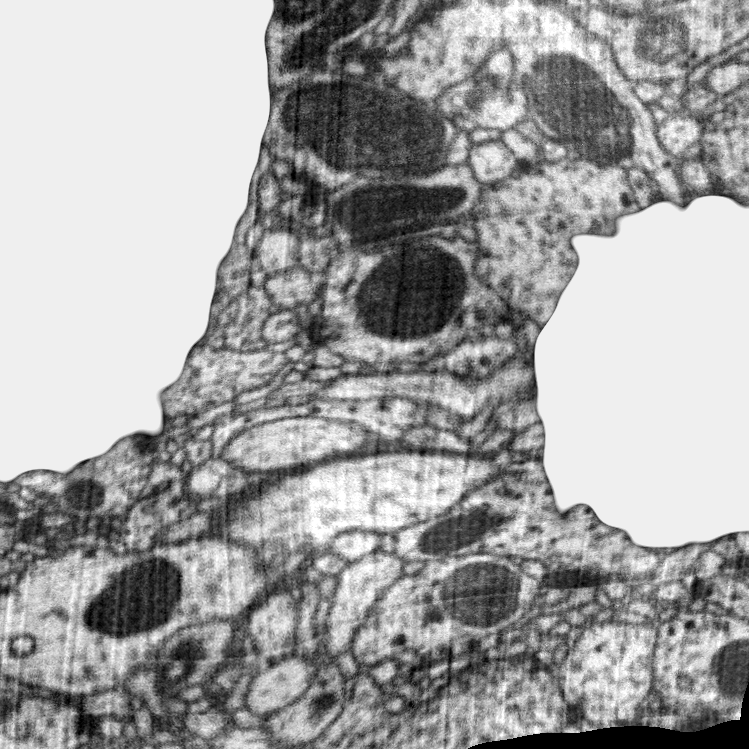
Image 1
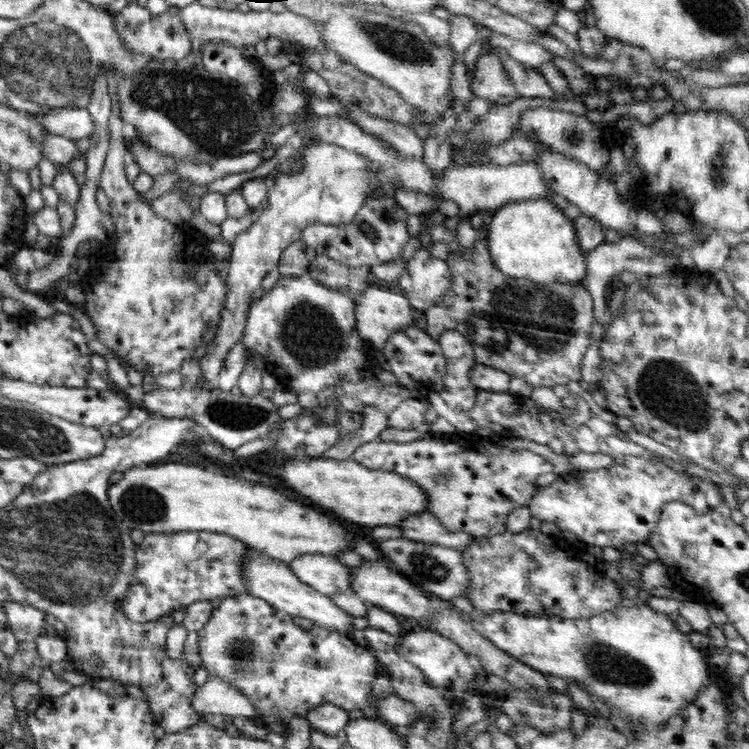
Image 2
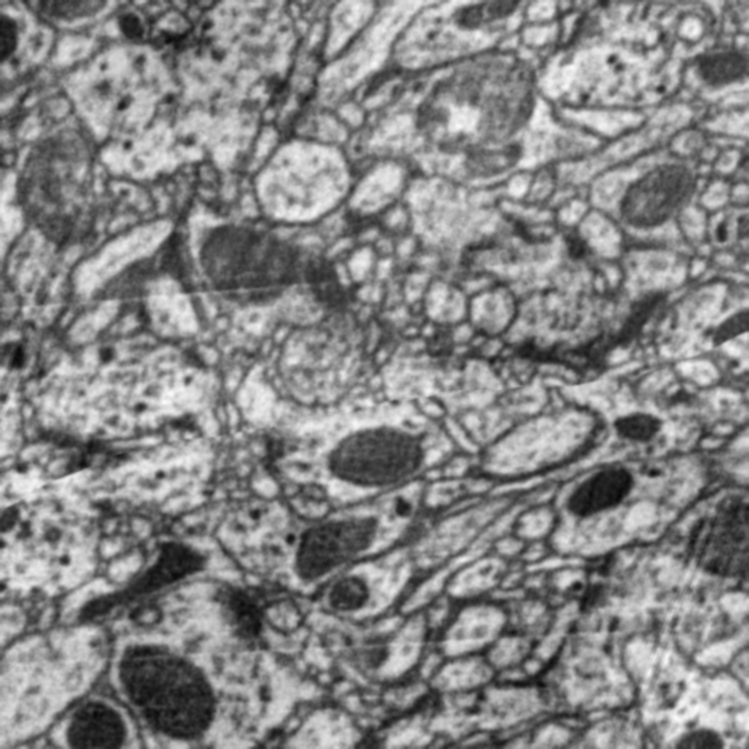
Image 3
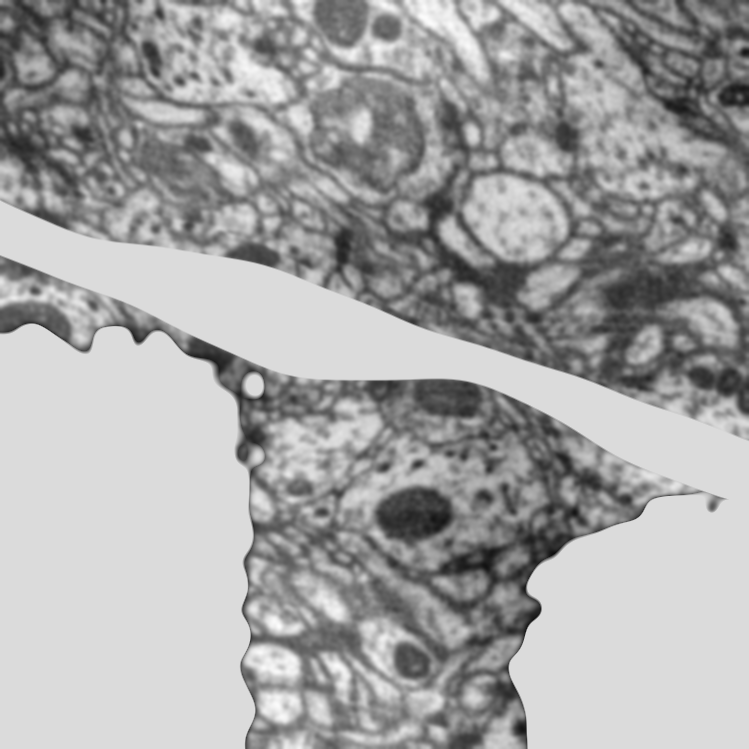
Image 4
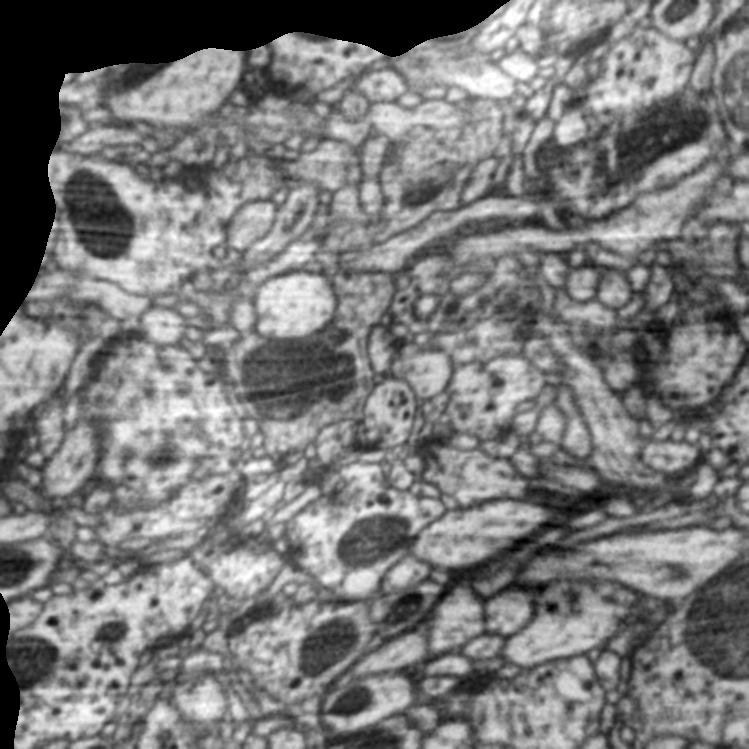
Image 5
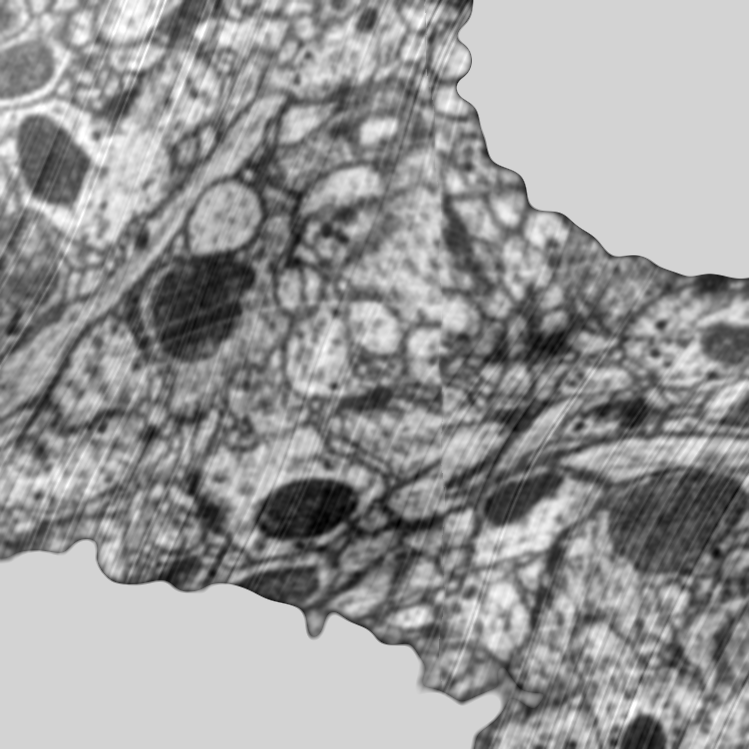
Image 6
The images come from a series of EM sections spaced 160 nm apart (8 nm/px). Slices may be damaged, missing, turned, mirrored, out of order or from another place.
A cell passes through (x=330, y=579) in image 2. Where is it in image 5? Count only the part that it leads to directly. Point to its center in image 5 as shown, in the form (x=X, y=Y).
(x=505, y=613)

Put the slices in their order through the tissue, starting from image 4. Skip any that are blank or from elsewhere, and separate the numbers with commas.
4, 3, 6, 5, 2, 1

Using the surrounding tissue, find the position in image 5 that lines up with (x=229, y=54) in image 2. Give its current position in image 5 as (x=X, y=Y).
(x=566, y=118)

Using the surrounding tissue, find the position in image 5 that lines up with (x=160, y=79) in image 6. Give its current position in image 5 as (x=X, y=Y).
(x=224, y=146)

